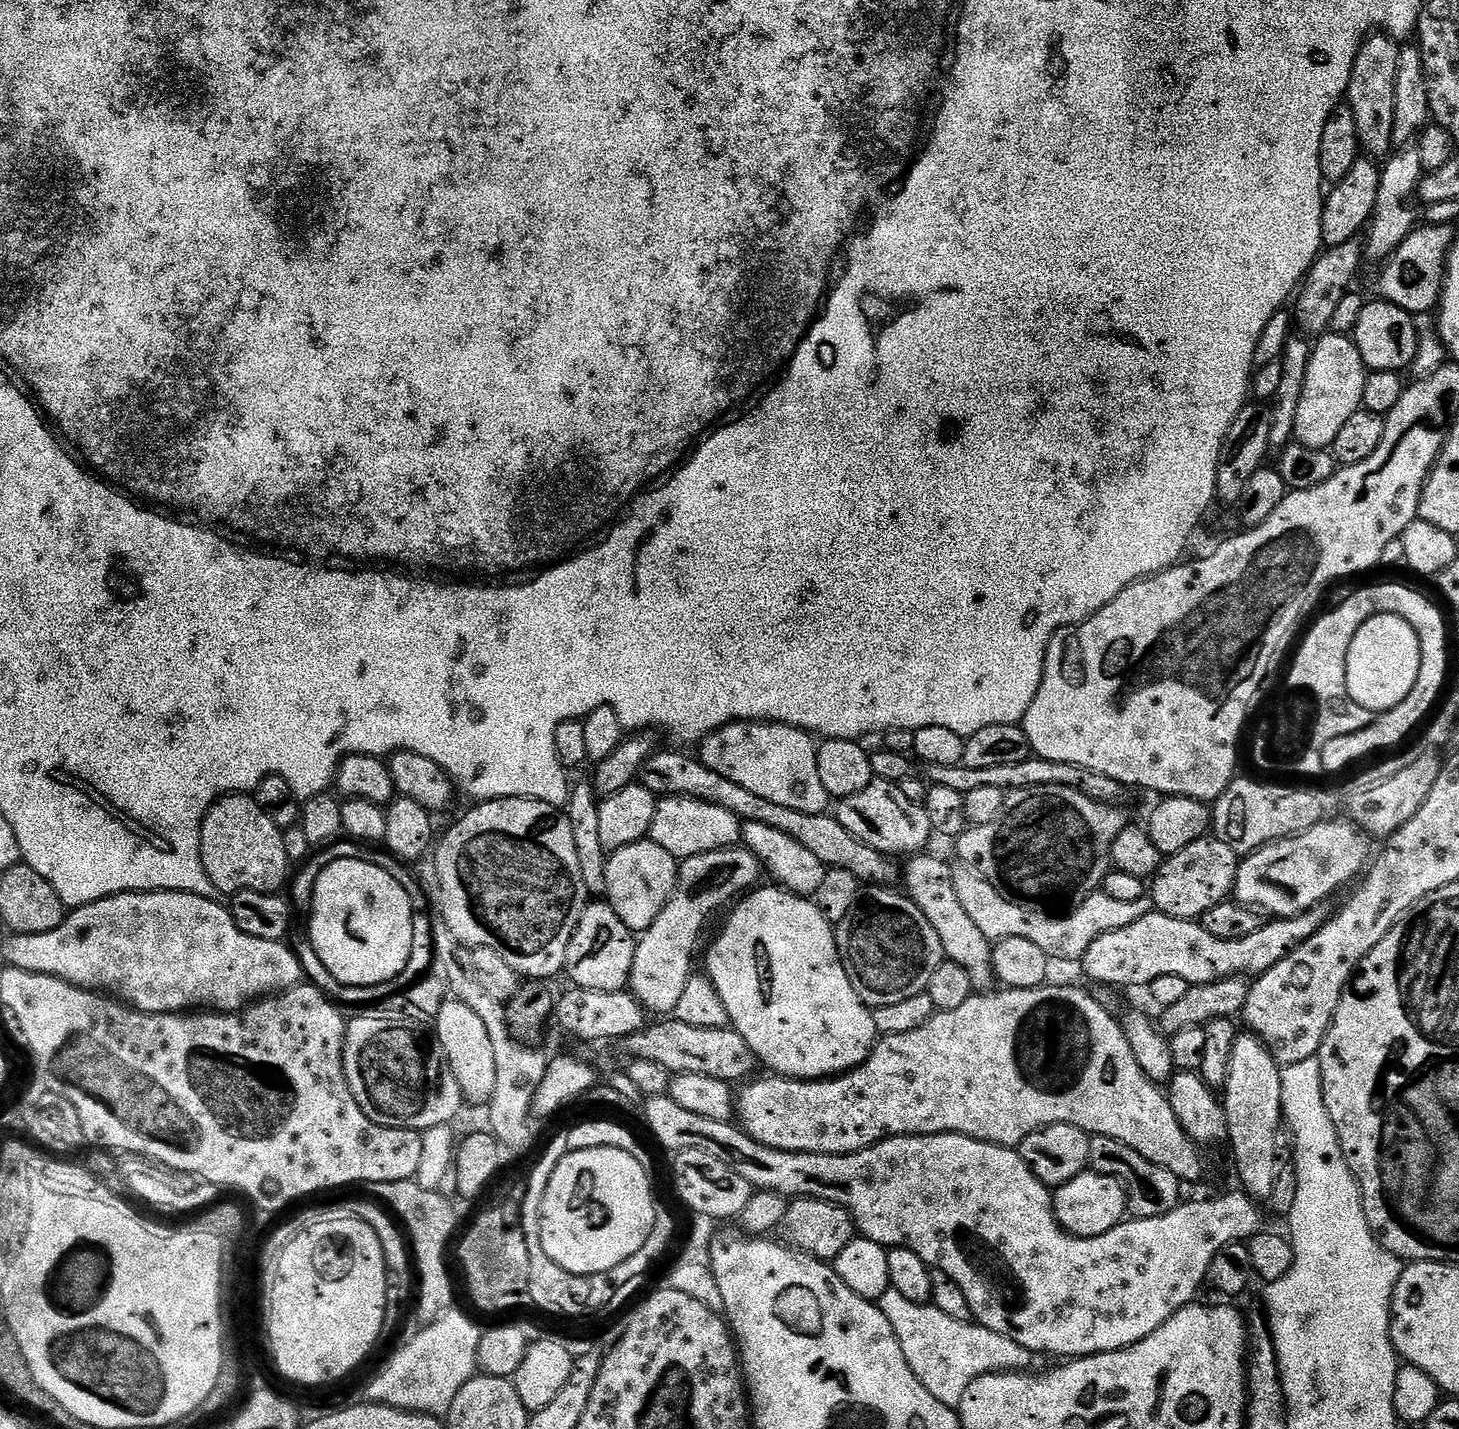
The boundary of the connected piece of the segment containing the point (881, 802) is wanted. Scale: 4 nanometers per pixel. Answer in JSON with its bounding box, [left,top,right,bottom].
[834,779,934,858]

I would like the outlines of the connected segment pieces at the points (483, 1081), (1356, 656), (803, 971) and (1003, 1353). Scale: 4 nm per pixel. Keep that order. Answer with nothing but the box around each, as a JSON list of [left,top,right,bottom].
[[434,998,498,1105],[1344,614,1419,714],[703,886,878,1080],[878,1290,1034,1406]]

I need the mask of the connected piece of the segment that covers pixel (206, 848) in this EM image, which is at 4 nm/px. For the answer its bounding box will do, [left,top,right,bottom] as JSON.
[198,794,289,894]

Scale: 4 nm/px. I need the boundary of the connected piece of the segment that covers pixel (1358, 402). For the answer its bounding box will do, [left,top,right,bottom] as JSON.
[1295,334,1366,449]

